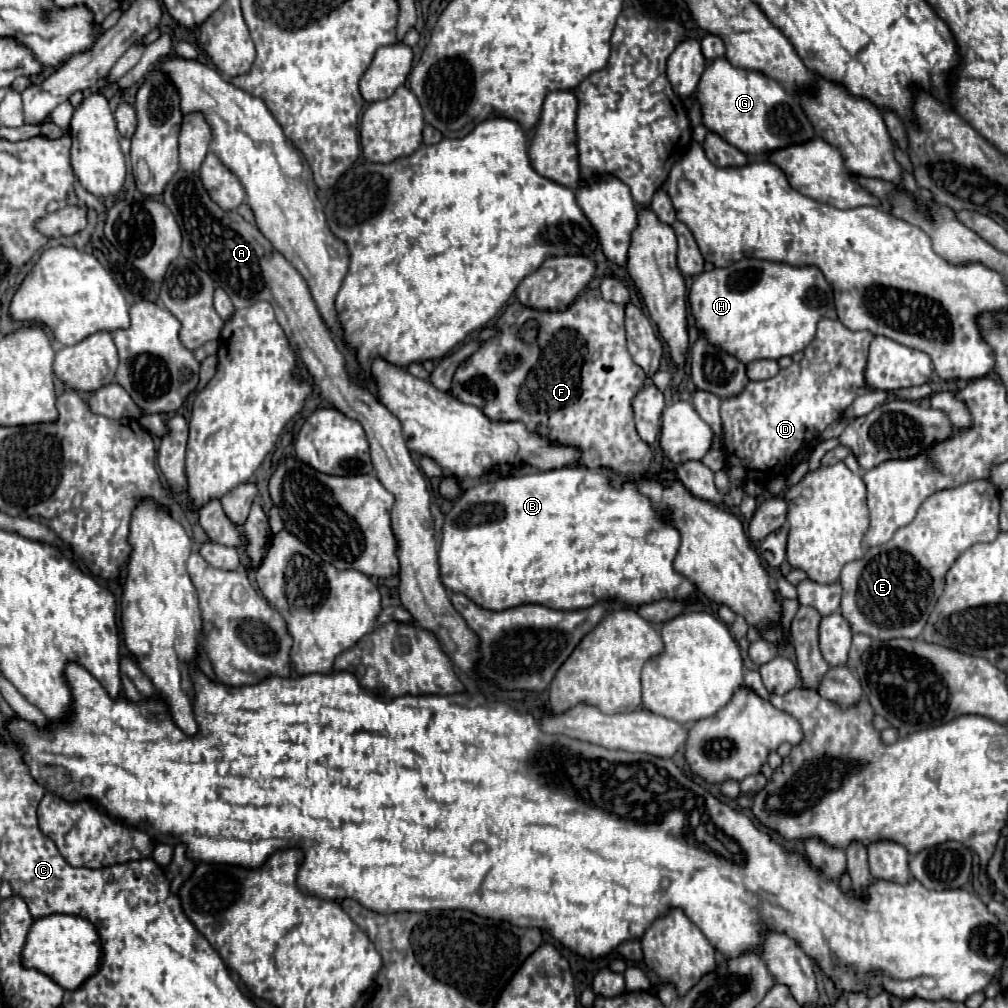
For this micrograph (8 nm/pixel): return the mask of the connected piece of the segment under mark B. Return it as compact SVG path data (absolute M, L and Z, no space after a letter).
M555 468L555 470L531 470L523 472L519 476L507 476L507 478L495 478L495 480L485 480L469 490L453 504L453 508L445 516L443 524L443 540L439 548L439 564L441 564L441 580L451 592L461 592L475 604L487 610L507 610L513 606L521 604L543 604L553 610L579 610L579 608L589 608L591 604L597 604L599 600L609 600L613 598L615 602L621 604L631 604L631 606L641 606L649 604L655 600L687 600L695 596L697 588L695 584L679 574L673 566L675 554L679 550L679 530L671 524L669 520L669 510L655 510L651 506L651 500L643 496L637 488L637 480L627 480L621 484L621 488L615 488L611 484L611 474L603 470L589 470L589 468Z

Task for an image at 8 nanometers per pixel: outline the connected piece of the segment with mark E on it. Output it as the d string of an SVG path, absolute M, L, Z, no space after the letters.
M987 480L967 482L957 488L941 490L929 496L915 520L895 532L895 536L881 546L867 548L865 556L857 562L851 562L841 572L841 614L851 624L853 632L867 634L875 640L891 640L891 638L917 638L923 632L923 626L943 592L945 574L951 564L963 554L967 548L979 542L991 542L999 534L999 488Z

